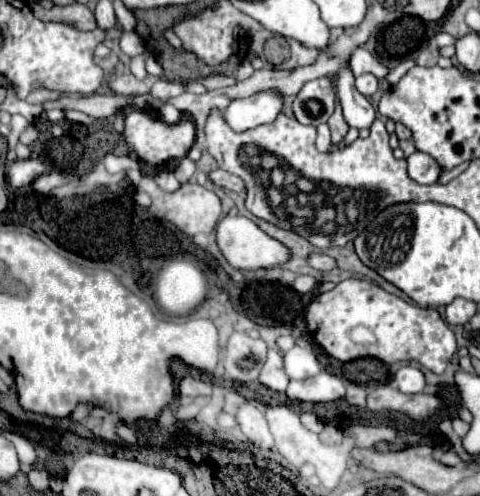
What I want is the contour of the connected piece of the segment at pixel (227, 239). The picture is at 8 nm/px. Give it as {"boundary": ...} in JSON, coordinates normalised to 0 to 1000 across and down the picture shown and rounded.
{"boundary":[[[473,433],[452,450],[452,494],[465,510],[465,518],[473,522],[473,530],[485,542],[498,542],[498,546],[510,546],[510,550],[527,550],[527,546],[540,546],[540,542],[560,542],[560,538],[573,538],[573,534],[590,534],[610,518],[602,498],[594,498],[585,486],[560,478],[523,442],[502,438],[502,433],[490,433],[490,438]]]}

